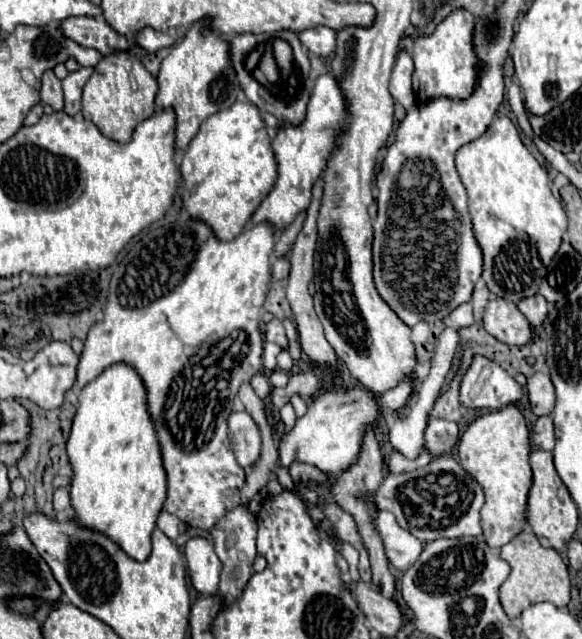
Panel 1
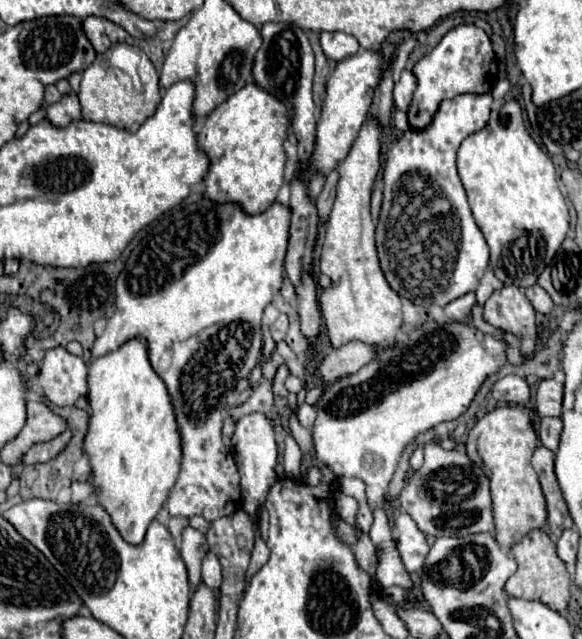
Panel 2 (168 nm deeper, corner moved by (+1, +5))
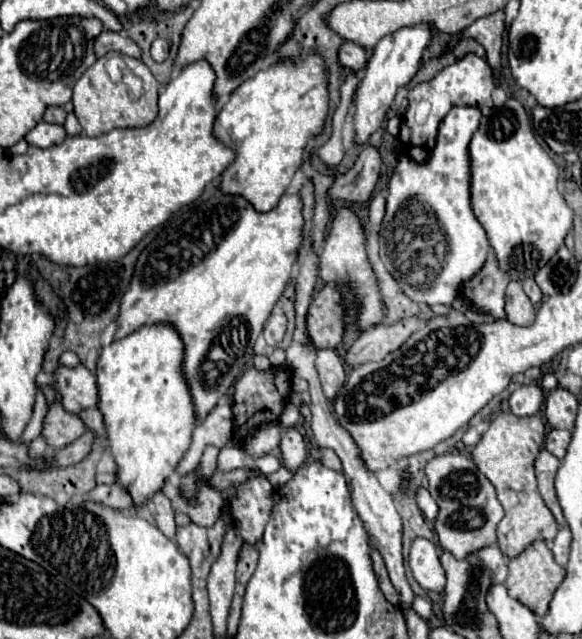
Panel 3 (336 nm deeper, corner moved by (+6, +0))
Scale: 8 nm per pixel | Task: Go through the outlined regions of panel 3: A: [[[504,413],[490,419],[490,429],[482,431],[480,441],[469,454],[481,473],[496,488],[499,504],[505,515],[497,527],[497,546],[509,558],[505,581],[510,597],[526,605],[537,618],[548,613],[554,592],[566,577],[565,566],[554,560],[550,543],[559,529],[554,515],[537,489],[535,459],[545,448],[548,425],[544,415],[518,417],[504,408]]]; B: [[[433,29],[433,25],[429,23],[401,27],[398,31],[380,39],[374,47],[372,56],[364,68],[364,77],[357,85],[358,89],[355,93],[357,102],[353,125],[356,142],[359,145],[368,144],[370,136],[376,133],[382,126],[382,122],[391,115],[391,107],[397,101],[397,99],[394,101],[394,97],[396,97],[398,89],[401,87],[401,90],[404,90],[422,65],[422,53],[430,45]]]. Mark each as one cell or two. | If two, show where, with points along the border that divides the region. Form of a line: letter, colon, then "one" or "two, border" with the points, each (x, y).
A: two, border (548, 544), (544, 540), (534, 540), (522, 552), (509, 560)
B: one

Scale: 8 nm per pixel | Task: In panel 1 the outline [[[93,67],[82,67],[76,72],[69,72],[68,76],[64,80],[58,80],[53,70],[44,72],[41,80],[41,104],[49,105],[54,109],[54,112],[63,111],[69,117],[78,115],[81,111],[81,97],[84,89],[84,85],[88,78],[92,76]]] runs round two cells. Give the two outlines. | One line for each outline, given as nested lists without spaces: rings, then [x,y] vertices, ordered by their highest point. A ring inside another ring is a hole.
[[[82,67],[76,72],[69,72],[68,76],[61,80],[64,92],[64,110],[69,117],[78,115],[81,111],[81,97],[84,85],[88,78],[92,76],[93,67]]]
[[[53,70],[44,72],[41,80],[41,104],[49,105],[54,112],[64,110],[64,92],[61,80],[58,80]]]

